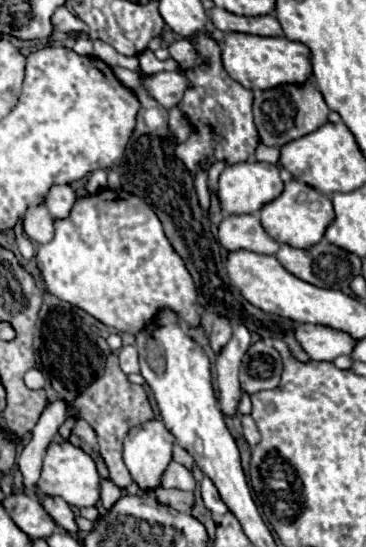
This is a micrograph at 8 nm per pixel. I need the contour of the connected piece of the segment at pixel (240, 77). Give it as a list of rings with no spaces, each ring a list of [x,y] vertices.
[[[229,34],[223,42],[223,66],[231,78],[249,90],[271,90],[281,84],[305,84],[313,76],[311,50],[285,36],[259,38],[251,34]]]

